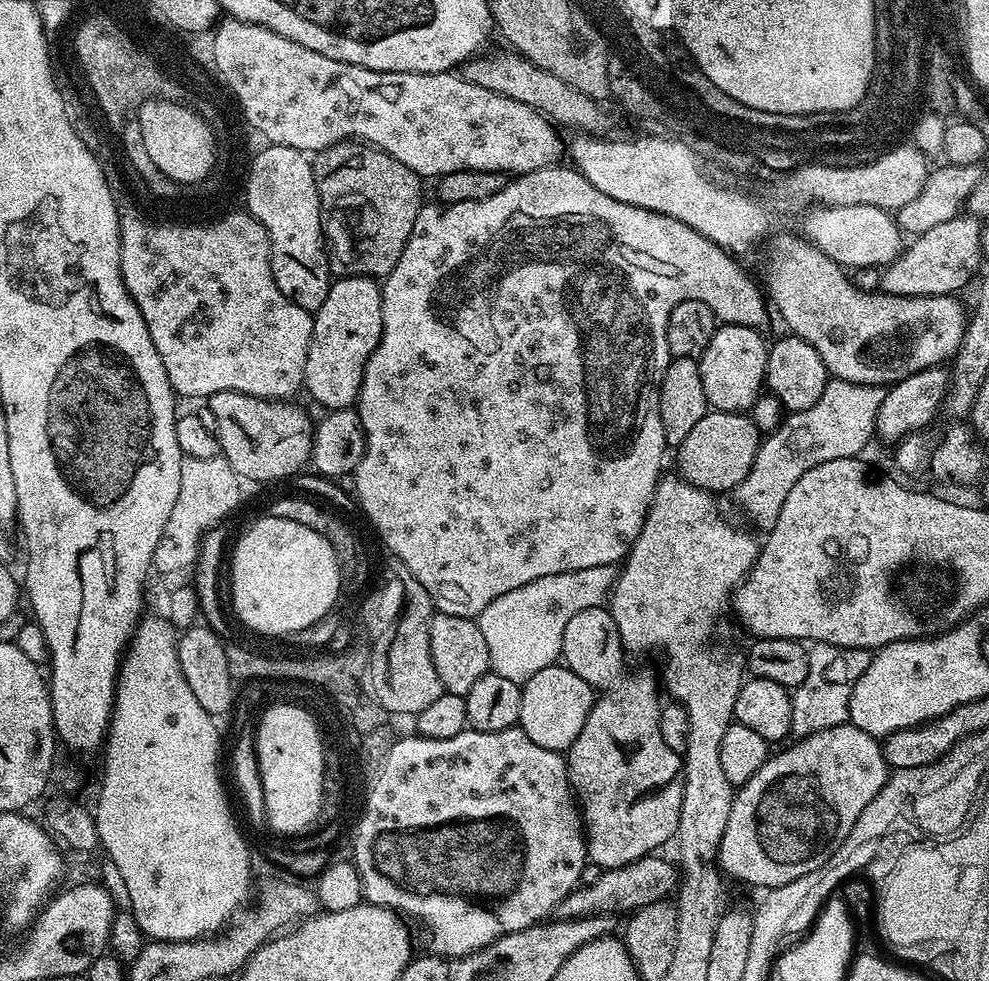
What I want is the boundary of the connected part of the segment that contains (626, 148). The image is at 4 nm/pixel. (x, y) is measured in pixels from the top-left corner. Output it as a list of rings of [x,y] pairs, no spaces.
[[[573,139],[570,146],[571,163],[576,171],[602,190],[602,194],[610,194],[610,198],[630,206],[678,218],[678,222],[698,230],[698,234],[710,238],[710,242],[725,252],[748,252],[760,239],[763,241],[769,235],[769,209],[753,200],[744,200],[744,196],[737,192],[724,192],[724,188],[708,184],[704,172],[700,172],[700,164],[692,160],[692,152],[680,148],[680,144],[668,144],[668,140],[596,144],[596,140]]]

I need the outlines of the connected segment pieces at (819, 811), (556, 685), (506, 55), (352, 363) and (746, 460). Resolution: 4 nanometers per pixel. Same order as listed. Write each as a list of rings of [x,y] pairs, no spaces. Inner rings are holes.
[[[850,722],[815,732],[792,743],[796,744],[782,749],[781,752],[773,751],[767,762],[758,770],[758,774],[754,774],[754,778],[750,778],[735,789],[730,806],[730,818],[726,822],[726,834],[722,834],[718,857],[719,871],[725,877],[733,876],[734,879],[741,880],[744,884],[753,884],[754,887],[760,888],[759,890],[781,888],[786,882],[794,882],[822,867],[835,852],[839,852],[840,847],[846,842],[846,834],[850,834],[850,830],[854,830],[854,822],[858,822],[862,810],[866,810],[866,806],[870,806],[870,802],[882,790],[882,786],[890,775],[890,769],[884,760],[881,741],[875,736],[866,734],[866,730],[858,730],[858,726],[854,726]]]
[[[557,662],[546,666],[546,670],[538,670],[534,678],[524,681],[520,697],[522,710],[518,727],[542,750],[554,750],[564,754],[572,747],[574,738],[582,734],[582,726],[586,726],[586,718],[590,718],[590,710],[596,703],[597,693],[585,680],[578,678],[574,670]]]
[[[515,50],[496,52],[493,56],[481,55],[465,63],[462,68],[463,79],[474,82],[474,86],[482,86],[491,92],[514,98],[518,102],[528,104],[544,113],[549,120],[557,125],[565,124],[568,130],[577,127],[601,129],[603,107],[586,94],[579,93],[556,78],[554,74],[540,69]],[[484,56],[484,57],[483,57]],[[481,59],[481,60],[480,60]],[[560,123],[560,124],[559,124]]]
[[[342,276],[333,279],[328,286],[326,302],[312,318],[312,337],[306,354],[306,370],[303,387],[321,404],[321,409],[351,408],[360,395],[362,378],[370,354],[382,338],[382,298],[381,285],[371,276]]]
[[[707,412],[675,449],[678,475],[713,494],[735,490],[750,474],[760,449],[762,431],[750,417],[742,412]]]

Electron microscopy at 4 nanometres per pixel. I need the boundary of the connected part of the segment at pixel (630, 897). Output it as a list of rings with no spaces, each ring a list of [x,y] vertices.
[[[660,854],[644,856],[621,868],[609,868],[599,873],[593,884],[585,883],[576,887],[560,903],[558,912],[561,917],[580,920],[584,916],[606,916],[624,912],[631,914],[642,906],[650,906],[659,900],[668,900],[678,888],[678,868],[675,863],[663,860]]]

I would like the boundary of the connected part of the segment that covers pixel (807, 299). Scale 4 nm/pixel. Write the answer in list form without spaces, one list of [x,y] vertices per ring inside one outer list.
[[[788,232],[774,236],[767,241],[768,249],[764,252],[763,287],[771,307],[780,311],[788,327],[785,329],[818,350],[818,358],[822,358],[829,377],[855,384],[891,386],[918,370],[943,365],[955,357],[964,341],[966,327],[966,316],[956,312],[955,295],[889,296],[883,290],[861,292],[841,264],[834,262],[834,258],[827,256],[811,240],[800,234],[791,236]]]

